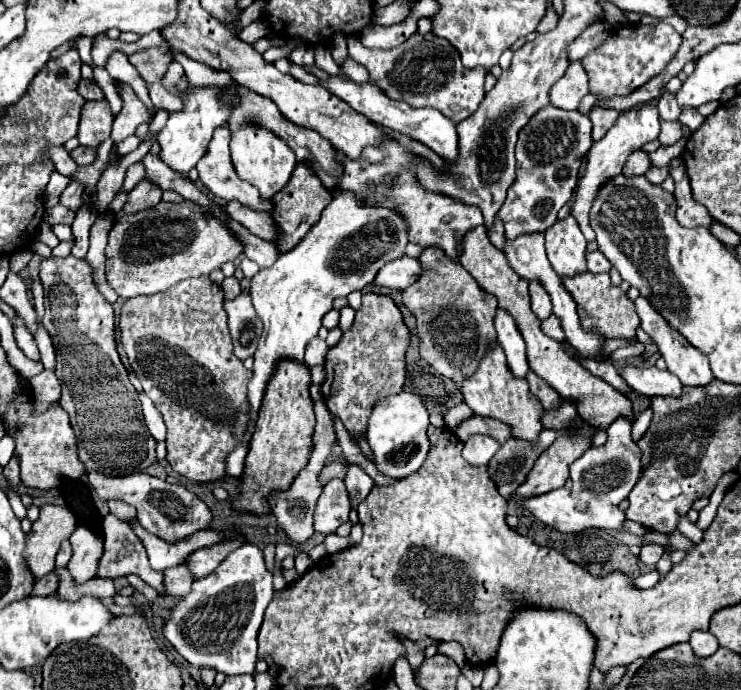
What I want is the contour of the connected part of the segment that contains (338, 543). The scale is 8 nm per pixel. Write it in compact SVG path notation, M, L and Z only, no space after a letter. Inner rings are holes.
M336 533L325 536L323 545L325 546L328 553L333 554L338 551L344 550L349 547L350 537L338 536Z

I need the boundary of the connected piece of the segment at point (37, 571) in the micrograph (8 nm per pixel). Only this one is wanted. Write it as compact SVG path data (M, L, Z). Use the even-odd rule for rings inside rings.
M42 505L38 521L26 537L26 563L36 579L54 571L54 557L60 543L78 527L78 517L60 505Z

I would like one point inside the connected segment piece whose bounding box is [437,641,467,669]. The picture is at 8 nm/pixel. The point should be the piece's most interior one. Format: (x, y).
(452, 649)

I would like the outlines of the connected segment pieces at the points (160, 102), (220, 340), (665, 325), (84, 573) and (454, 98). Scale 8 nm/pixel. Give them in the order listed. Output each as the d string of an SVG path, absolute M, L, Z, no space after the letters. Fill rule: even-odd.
M154 83L152 89L148 87L148 91L156 110L158 110L158 107L164 107L164 105L166 105L166 109L170 111L170 109L176 109L176 107L180 105L180 99L178 99L178 97L172 97L160 83Z
M204 275L180 281L164 293L128 299L120 309L122 343L130 367L136 371L144 393L154 401L168 427L168 463L174 471L198 483L210 483L226 477L226 453L242 441L242 433L246 433L246 425L250 423L246 385L250 383L252 371L248 371L242 361L234 357L222 301L222 287Z
M638 297L634 303L640 317L640 327L650 335L652 343L658 347L660 355L668 365L668 371L674 373L682 381L682 385L708 385L714 379L714 373L710 369L710 361L706 361L706 353L702 353L700 349L694 349L644 297Z
M80 525L72 537L72 559L68 563L68 571L78 583L92 579L98 571L98 561L104 553L104 539L100 533L94 533L88 525Z
M416 31L410 39L394 49L368 49L358 41L358 37L348 37L348 55L368 69L370 81L388 97L406 101L414 107L438 109L454 123L470 117L484 97L486 71L482 67L466 69L460 63L460 53L454 49L454 45L432 31L426 35Z

